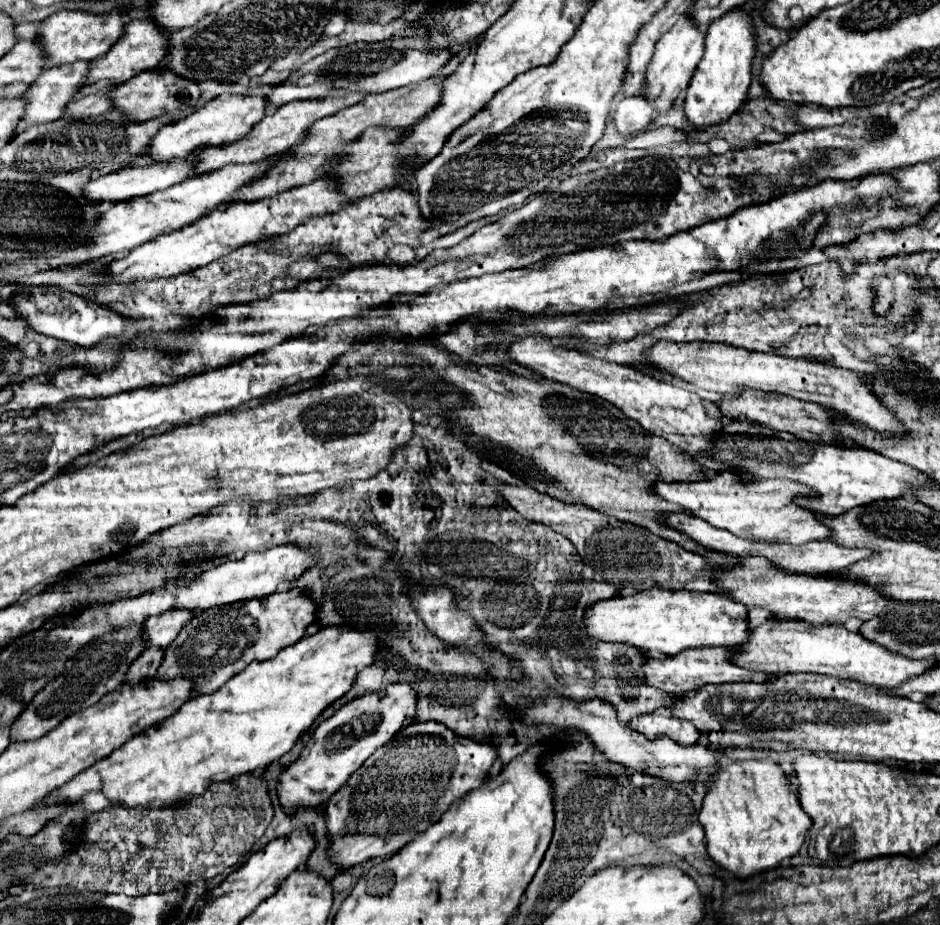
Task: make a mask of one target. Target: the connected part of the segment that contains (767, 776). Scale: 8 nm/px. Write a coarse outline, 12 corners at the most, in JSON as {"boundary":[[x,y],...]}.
{"boundary":[[772,760],[714,772],[710,858],[746,880],[798,854],[812,820]]}

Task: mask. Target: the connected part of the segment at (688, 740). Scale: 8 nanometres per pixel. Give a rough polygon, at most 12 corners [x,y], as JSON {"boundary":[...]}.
{"boundary":[[680,720],[678,744],[694,744],[698,730]]}

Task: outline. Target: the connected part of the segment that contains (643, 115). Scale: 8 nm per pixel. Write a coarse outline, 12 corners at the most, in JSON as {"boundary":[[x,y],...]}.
{"boundary":[[640,94],[622,98],[614,122],[622,134],[646,130],[652,102]]}

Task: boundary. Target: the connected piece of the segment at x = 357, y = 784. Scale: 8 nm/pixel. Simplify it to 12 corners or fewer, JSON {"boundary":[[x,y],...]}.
{"boundary":[[412,722],[326,806],[340,870],[388,858],[484,782],[490,744]]}

